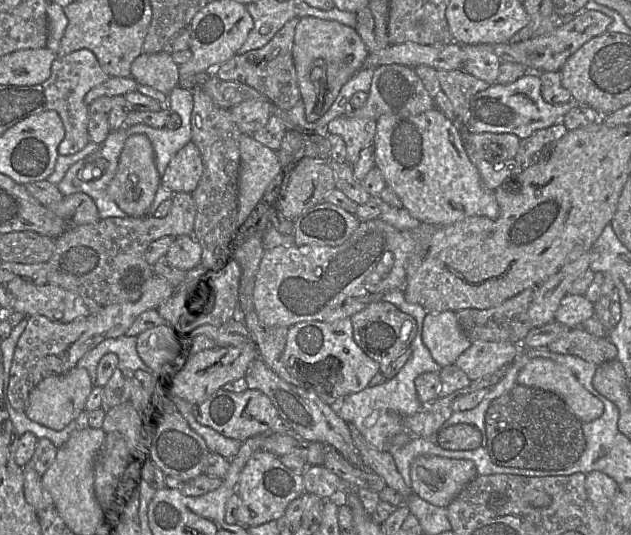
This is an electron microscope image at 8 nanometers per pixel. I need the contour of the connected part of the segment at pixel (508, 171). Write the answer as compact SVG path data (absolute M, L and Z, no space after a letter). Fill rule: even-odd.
M466 145L465 150L472 164L478 169L486 188L495 191L499 186L517 176L523 167L515 158L506 160L504 164L494 165L482 159L471 145Z

